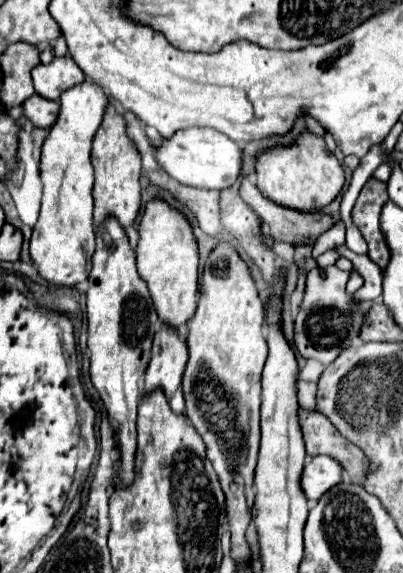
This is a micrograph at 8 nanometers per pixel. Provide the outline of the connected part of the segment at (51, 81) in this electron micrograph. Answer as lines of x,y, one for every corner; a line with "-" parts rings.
54,58
50,64
40,64
32,70
34,88
48,100
58,100
60,94
86,80
84,72
72,58

